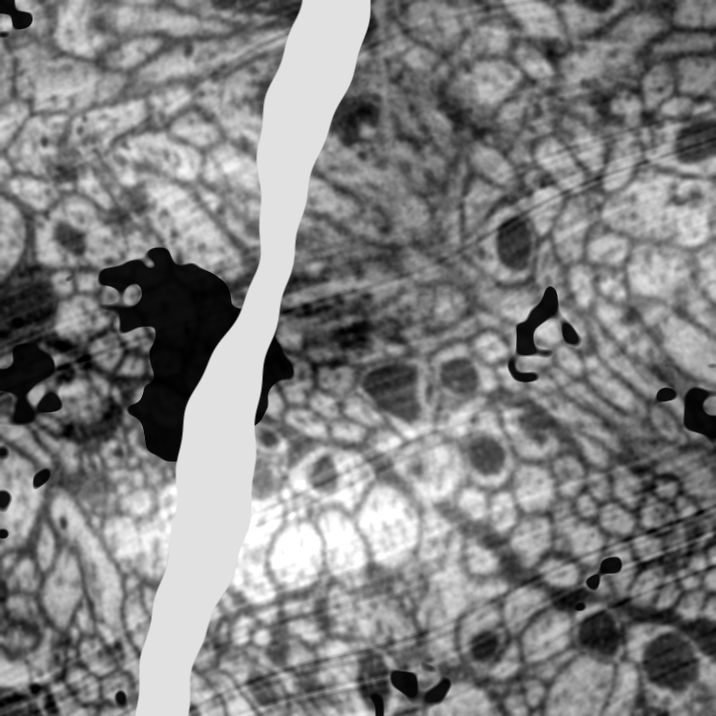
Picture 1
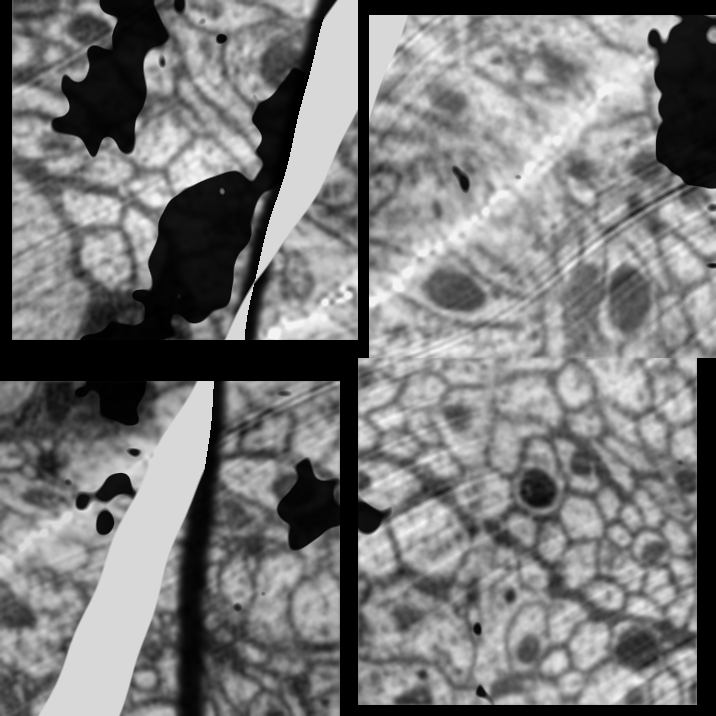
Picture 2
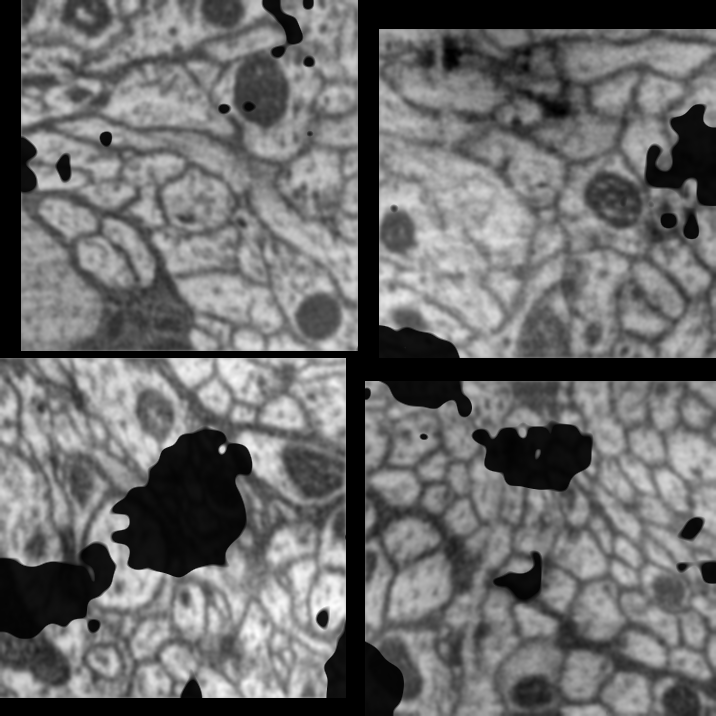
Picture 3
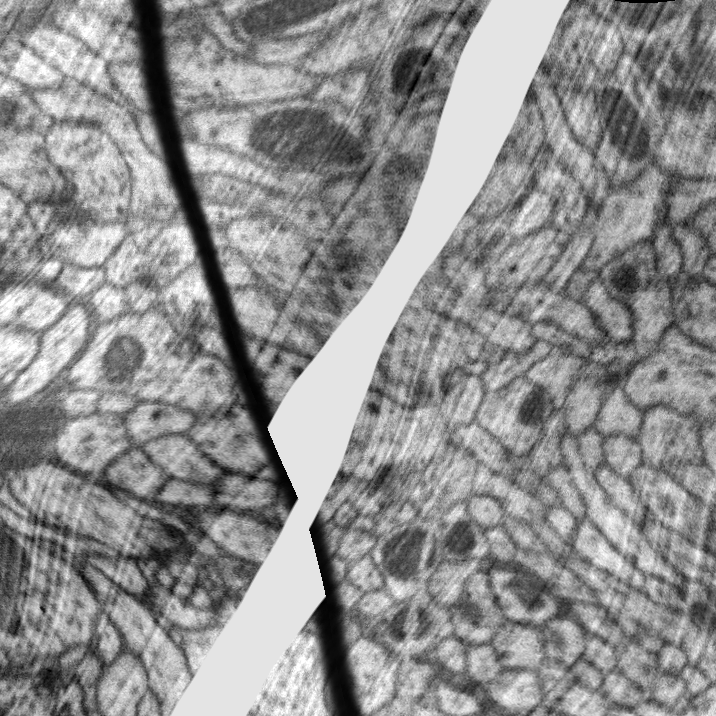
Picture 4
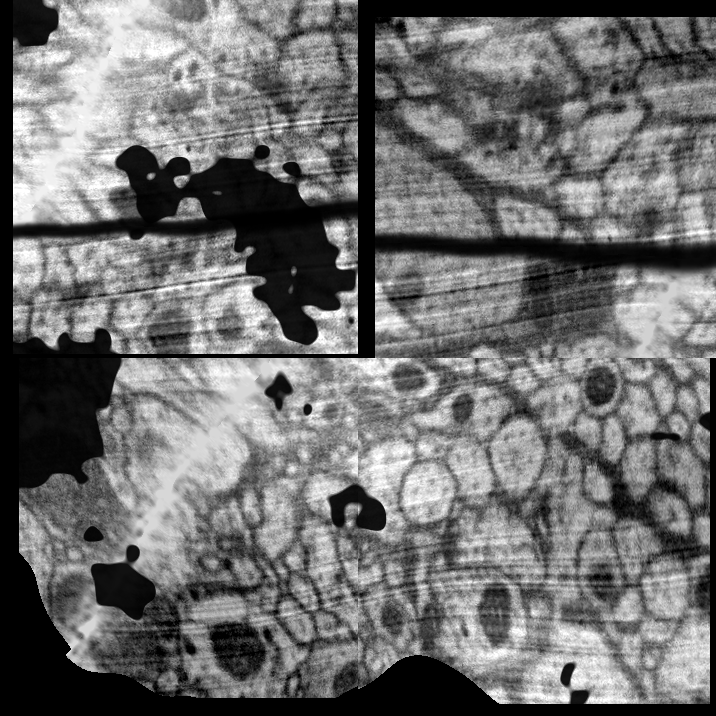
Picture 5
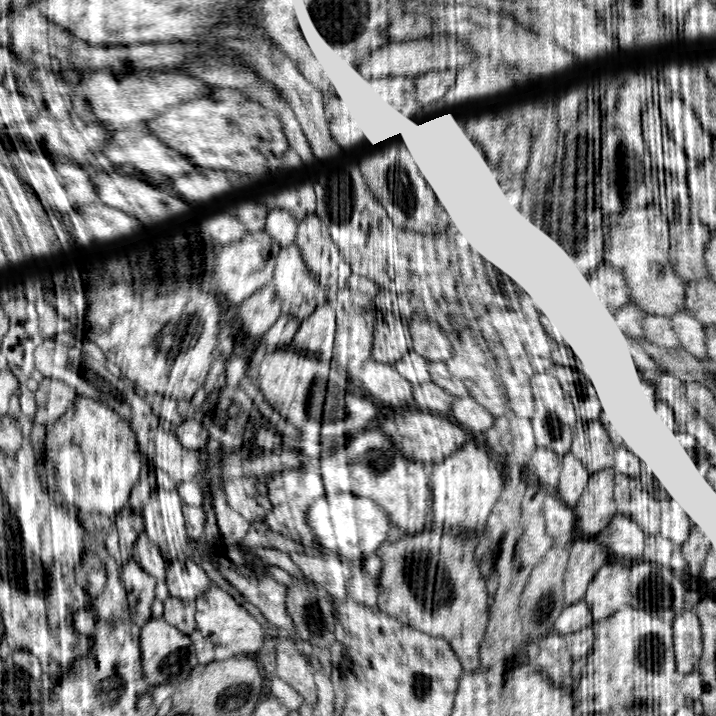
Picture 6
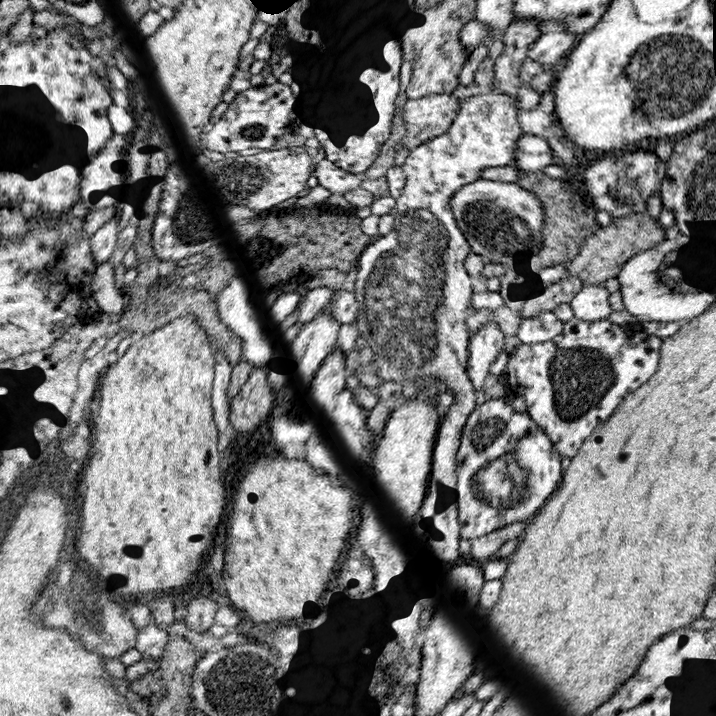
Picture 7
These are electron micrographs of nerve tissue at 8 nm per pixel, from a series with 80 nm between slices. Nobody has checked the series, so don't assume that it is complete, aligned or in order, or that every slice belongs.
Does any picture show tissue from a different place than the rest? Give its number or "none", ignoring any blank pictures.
7

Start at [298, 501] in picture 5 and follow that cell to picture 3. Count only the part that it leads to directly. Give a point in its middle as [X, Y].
[189, 614]

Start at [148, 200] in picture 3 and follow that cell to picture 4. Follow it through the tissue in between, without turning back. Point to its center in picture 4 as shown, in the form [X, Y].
[81, 283]

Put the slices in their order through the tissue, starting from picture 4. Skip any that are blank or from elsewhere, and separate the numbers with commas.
4, 1, 5, 2, 6, 3

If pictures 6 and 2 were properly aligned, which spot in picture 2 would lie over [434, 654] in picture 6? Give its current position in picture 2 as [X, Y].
[422, 677]

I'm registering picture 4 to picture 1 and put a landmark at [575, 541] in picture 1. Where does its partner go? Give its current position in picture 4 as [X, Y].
[574, 704]

